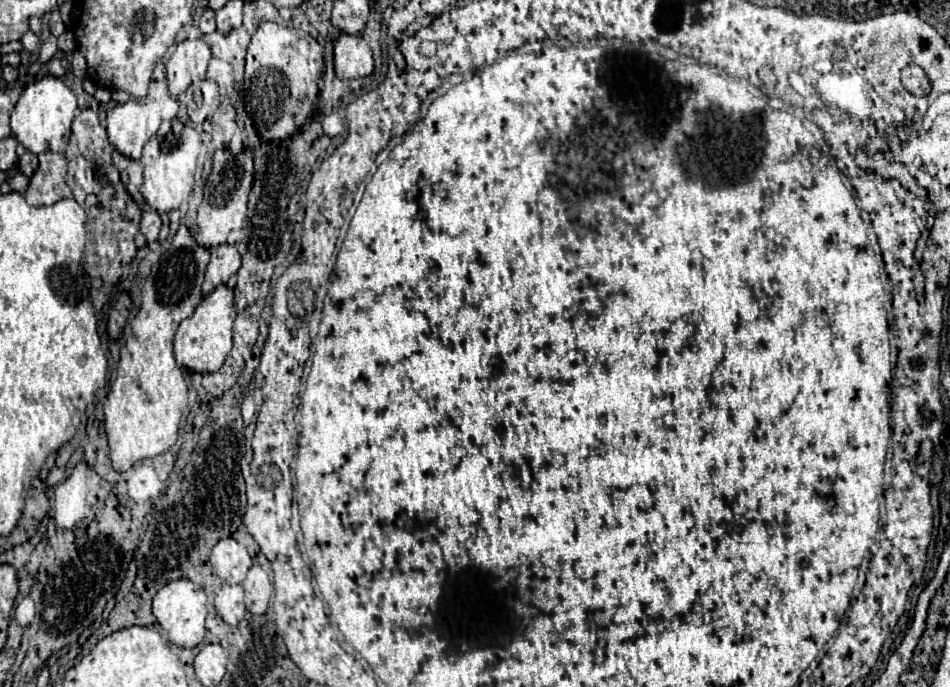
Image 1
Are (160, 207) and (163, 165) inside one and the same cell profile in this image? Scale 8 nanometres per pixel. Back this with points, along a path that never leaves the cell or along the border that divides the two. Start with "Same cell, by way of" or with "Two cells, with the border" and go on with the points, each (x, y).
Same cell, by way of (161, 186)

